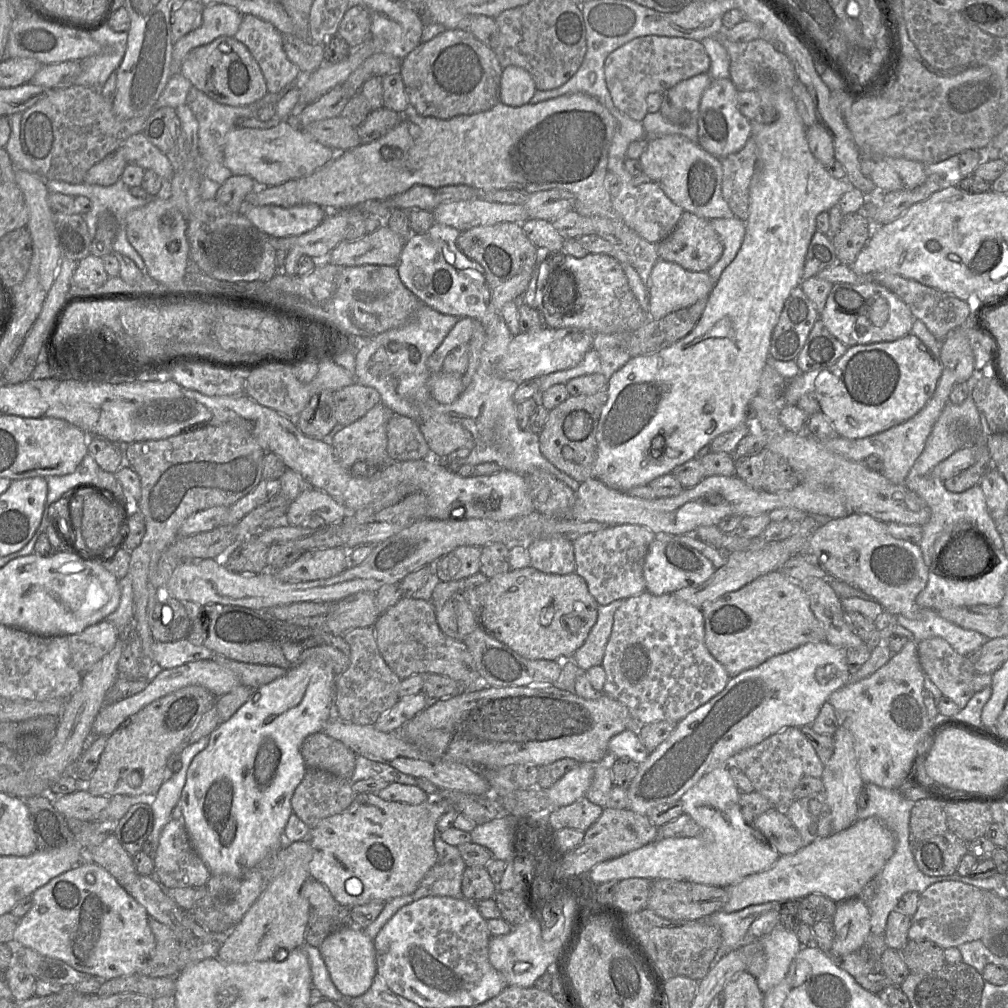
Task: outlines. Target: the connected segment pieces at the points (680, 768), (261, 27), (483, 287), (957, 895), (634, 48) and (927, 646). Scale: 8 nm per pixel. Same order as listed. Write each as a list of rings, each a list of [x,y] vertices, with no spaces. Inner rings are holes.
[[[827,641],[807,643],[774,656],[757,667],[731,677],[725,688],[705,704],[680,720],[670,736],[639,764],[637,775],[627,788],[628,808],[646,815],[652,808],[677,801],[704,775],[730,765],[732,757],[788,727],[811,726],[830,695],[850,681],[852,673],[846,660],[847,649]]]
[[[243,15],[239,29],[233,37],[248,48],[260,66],[269,93],[280,93],[302,79],[300,69],[288,59],[284,51],[282,33],[270,22],[253,15]]]
[[[434,222],[427,232],[411,234],[402,249],[397,270],[402,283],[425,305],[442,314],[481,321],[488,308],[491,288],[482,266],[468,258],[457,246],[460,233],[454,227]]]
[[[942,881],[927,887],[911,918],[909,940],[929,940],[943,949],[979,940],[988,930],[988,911],[983,889],[958,881]]]
[[[643,36],[631,40],[608,55],[604,64],[607,88],[616,108],[641,121],[648,113],[646,98],[650,93],[664,93],[677,83],[708,73],[710,58],[701,42],[660,36]]]
[[[940,637],[918,642],[917,652],[924,673],[943,696],[951,699],[959,709],[963,709],[976,693],[972,688],[972,680],[977,673],[972,660],[958,654]]]

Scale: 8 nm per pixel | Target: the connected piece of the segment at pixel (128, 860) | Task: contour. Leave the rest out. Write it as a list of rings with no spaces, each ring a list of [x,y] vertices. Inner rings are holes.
[[[109,833],[100,845],[86,848],[84,860],[103,867],[121,886],[130,883],[137,874],[133,857],[126,852],[112,833]]]

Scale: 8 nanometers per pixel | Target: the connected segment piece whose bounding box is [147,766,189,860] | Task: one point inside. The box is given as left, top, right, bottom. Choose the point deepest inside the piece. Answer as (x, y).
(167, 798)

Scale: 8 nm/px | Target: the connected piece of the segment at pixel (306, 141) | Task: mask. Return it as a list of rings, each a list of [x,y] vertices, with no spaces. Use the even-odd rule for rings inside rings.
[[[286,121],[270,129],[234,127],[225,137],[224,165],[232,175],[249,176],[259,186],[276,186],[312,174],[337,152]]]

